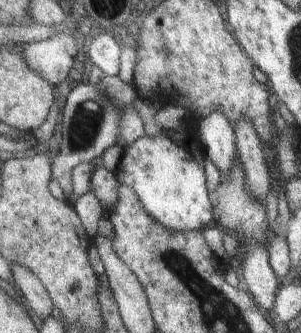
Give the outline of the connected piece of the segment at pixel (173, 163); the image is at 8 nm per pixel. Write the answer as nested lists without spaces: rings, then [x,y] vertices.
[[[163,130],[159,137],[146,135],[125,149],[119,172],[120,182],[133,187],[145,209],[164,226],[185,233],[202,231],[218,219],[218,208],[209,189],[207,170],[186,148],[172,139],[175,132]]]

